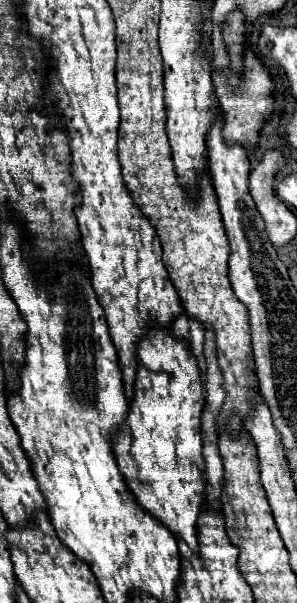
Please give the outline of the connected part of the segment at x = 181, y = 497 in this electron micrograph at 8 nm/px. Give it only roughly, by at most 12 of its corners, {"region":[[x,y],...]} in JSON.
{"region":[[168,328],[138,346],[114,452],[138,504],[198,552],[202,382]]}

